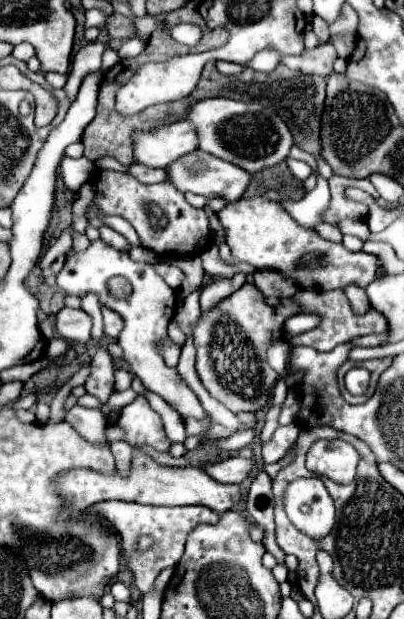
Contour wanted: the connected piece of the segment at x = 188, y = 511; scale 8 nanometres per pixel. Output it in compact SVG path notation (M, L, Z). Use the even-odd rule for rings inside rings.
M121 500L97 502L85 508L83 514L101 516L115 528L123 546L123 562L133 572L135 586L141 590L143 596L153 590L155 578L159 576L163 568L175 566L179 562L179 558L183 556L185 538L197 524L219 522L219 512L213 512L211 508L205 508L205 506L145 506L139 502L121 502ZM141 536L149 536L153 540L153 546L149 546L143 552L137 548Z

